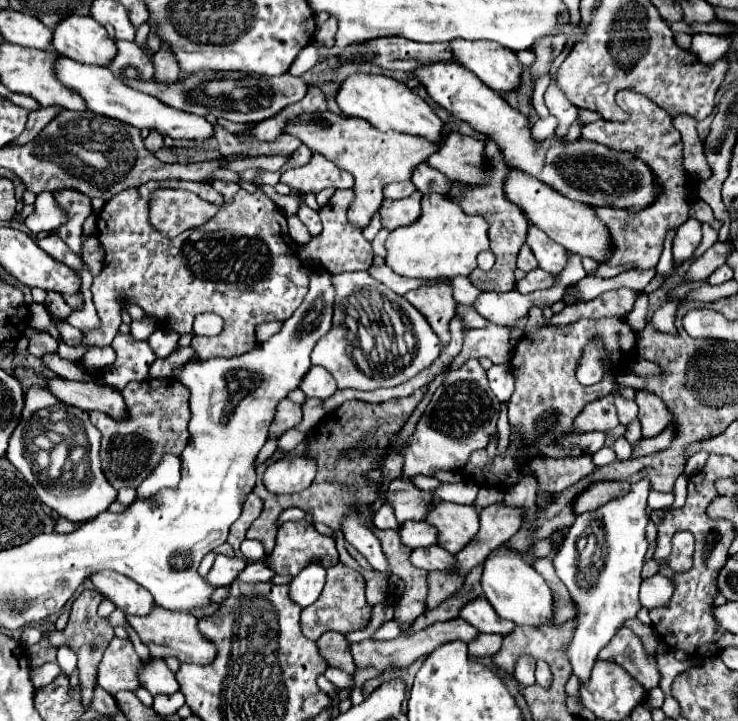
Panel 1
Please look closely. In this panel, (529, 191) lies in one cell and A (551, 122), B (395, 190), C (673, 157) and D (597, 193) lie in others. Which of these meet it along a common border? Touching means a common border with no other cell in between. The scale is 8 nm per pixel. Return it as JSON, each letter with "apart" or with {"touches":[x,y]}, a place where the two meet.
{"A":"apart","B":"apart","C":{"touches":[607,230]},"D":{"touches":[552,187]}}

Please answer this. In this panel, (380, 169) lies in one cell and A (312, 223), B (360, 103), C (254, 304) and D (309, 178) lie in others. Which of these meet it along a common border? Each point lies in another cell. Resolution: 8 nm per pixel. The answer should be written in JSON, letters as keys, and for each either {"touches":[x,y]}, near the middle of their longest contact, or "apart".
{"A":"apart","B":{"touches":[390,129]},"C":{"touches":[347,211]},"D":{"touches":[336,165]}}

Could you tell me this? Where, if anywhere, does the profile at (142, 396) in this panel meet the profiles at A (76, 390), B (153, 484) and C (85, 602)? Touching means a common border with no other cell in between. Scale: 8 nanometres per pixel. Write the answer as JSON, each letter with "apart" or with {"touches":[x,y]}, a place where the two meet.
{"A":{"touches":[110,415]},"B":{"touches":[156,465]},"C":"apart"}

